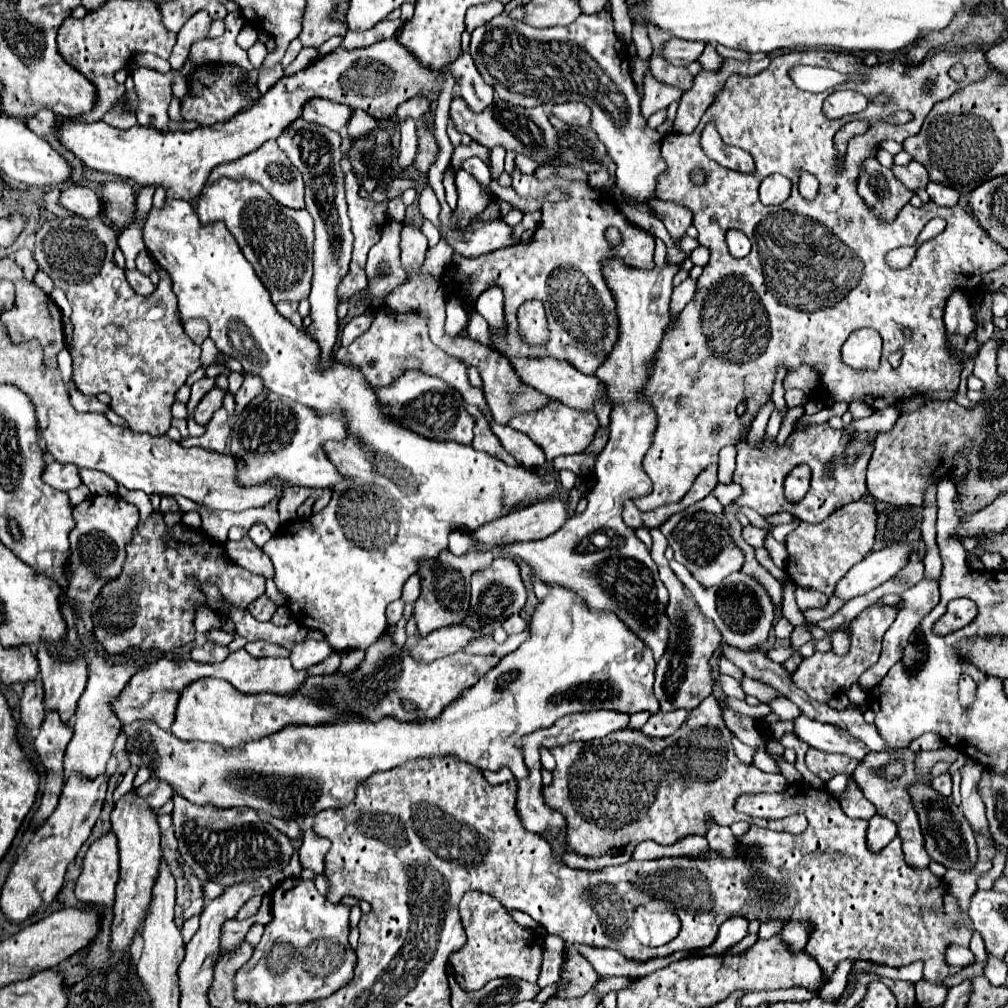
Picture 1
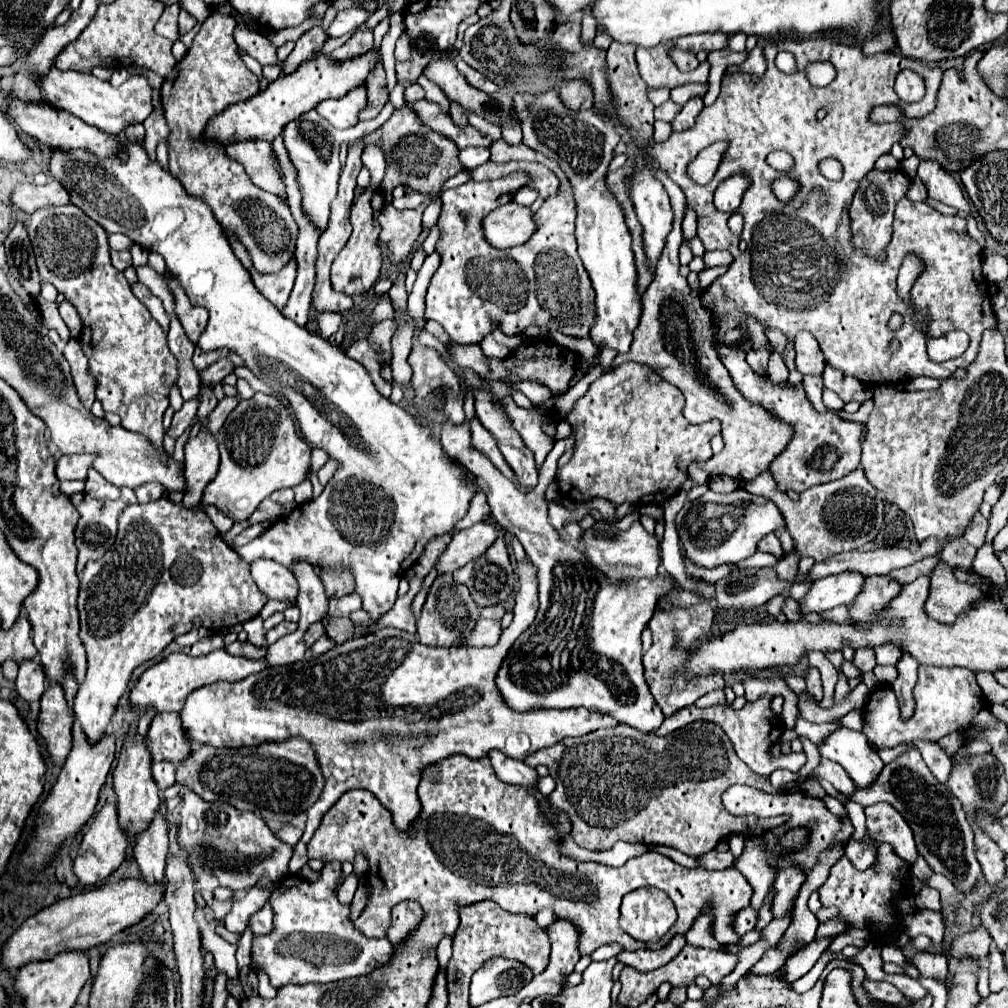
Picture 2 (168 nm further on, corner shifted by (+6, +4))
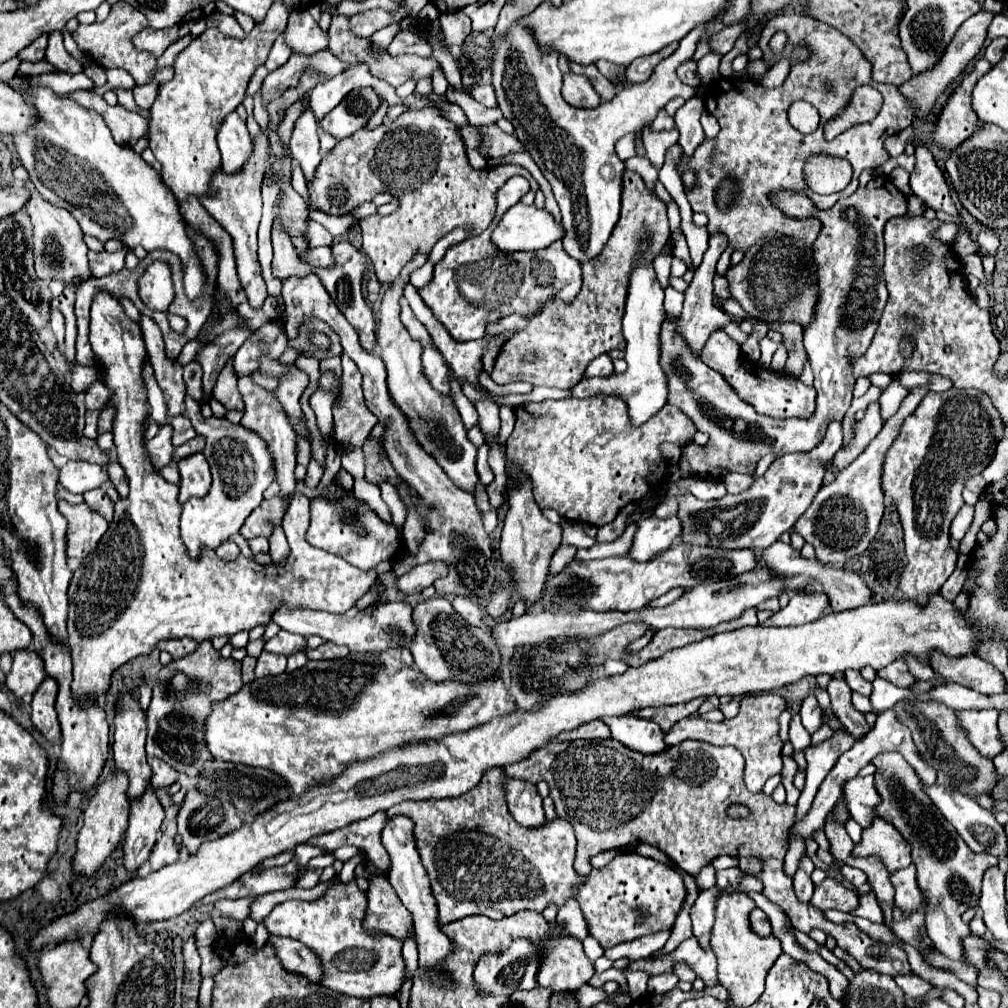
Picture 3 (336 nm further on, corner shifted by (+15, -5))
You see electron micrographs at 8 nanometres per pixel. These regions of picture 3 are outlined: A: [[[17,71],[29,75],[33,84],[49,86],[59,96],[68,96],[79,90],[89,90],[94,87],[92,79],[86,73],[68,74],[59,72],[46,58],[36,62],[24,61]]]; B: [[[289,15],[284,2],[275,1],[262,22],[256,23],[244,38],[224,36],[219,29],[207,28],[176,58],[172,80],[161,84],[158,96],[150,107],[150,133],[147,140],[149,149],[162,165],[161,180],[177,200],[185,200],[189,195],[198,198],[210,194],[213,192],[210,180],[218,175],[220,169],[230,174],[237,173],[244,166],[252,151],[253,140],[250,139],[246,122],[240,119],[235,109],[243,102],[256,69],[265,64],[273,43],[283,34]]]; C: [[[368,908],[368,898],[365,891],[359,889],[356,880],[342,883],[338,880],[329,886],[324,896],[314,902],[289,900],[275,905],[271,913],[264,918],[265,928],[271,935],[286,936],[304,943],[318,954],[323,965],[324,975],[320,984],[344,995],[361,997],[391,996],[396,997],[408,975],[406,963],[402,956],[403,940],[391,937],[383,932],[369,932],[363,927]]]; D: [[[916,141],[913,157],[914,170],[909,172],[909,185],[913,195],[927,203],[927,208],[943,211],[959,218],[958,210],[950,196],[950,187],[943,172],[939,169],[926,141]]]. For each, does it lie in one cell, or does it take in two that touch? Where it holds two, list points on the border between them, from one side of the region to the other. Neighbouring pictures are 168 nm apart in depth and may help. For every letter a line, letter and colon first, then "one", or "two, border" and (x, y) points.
A: two, border (58, 72), (38, 74), (31, 78)
B: two, border (234, 110), (228, 112), (222, 118), (216, 129), (215, 141), (219, 150), (222, 168)
C: one
D: one

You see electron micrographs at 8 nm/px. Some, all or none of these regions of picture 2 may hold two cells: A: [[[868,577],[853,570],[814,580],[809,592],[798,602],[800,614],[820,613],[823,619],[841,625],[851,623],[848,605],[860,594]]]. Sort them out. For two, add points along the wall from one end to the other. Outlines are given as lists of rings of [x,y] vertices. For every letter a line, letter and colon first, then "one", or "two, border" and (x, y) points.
A: two, border (847, 606), (841, 603), (820, 613)

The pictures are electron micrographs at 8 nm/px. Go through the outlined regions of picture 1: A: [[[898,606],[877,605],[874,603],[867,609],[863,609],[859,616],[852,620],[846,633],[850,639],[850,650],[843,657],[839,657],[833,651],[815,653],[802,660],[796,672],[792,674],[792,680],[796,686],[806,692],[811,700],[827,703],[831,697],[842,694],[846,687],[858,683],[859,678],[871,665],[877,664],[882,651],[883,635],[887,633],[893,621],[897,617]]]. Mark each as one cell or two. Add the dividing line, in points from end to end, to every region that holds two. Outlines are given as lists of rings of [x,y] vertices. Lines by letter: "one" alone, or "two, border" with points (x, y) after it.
A: one

